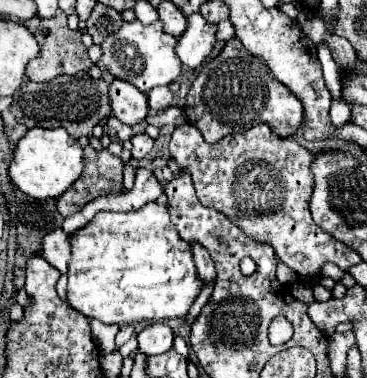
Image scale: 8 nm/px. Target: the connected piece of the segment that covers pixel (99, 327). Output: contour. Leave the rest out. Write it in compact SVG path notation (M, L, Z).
M89 318L89 324L91 324L91 328L93 328L95 342L99 344L99 348L101 348L103 352L117 350L117 348L115 348L115 342L113 342L113 340L115 340L115 334L117 334L117 330L119 330L117 324L103 324L103 322L93 320L93 318Z

